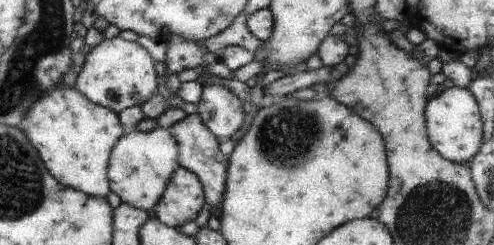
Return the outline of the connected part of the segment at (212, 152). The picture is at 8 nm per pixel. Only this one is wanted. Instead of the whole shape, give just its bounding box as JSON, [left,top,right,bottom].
[169,108,229,210]

